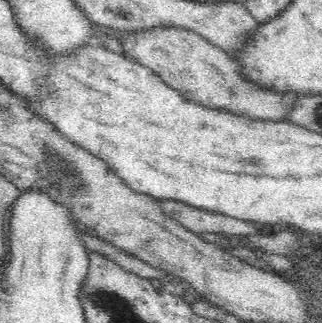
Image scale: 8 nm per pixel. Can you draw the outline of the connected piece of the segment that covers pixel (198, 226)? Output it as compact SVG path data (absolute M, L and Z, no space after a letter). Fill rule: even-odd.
M170 199L160 201L161 209L182 226L198 235L202 232L216 234L222 232L230 235L260 234L250 222L235 219L223 214L186 205Z

